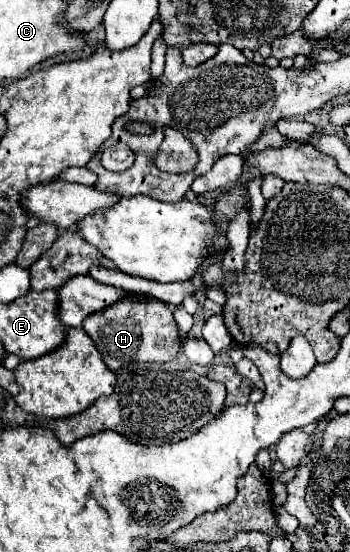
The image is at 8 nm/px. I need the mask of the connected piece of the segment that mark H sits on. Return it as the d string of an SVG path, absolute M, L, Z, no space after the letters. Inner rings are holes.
M126 295L124 299L112 303L108 309L90 313L82 329L92 337L94 345L104 357L104 363L112 371L118 371L132 361L150 361L150 363L172 361L182 347L178 325L174 321L170 305L150 297L136 299L132 295Z

